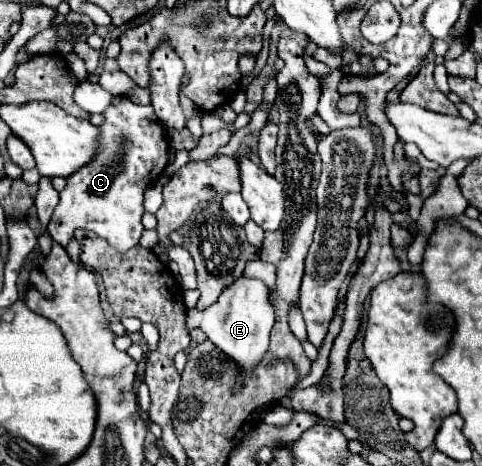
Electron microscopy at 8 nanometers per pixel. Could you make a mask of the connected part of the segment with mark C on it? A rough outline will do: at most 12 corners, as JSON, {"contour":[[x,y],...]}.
{"contour":[[114,97],[48,233],[90,229],[126,252],[168,163],[152,105]]}

